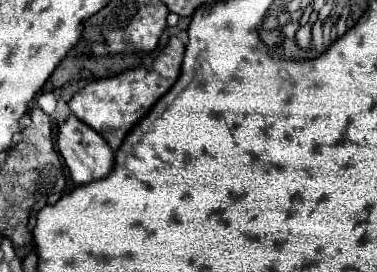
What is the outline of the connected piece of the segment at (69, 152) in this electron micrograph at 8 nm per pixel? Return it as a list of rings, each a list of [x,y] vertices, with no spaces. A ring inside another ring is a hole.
[[[70,116],[58,128],[58,150],[74,184],[104,178],[114,166],[114,152],[96,130]]]

